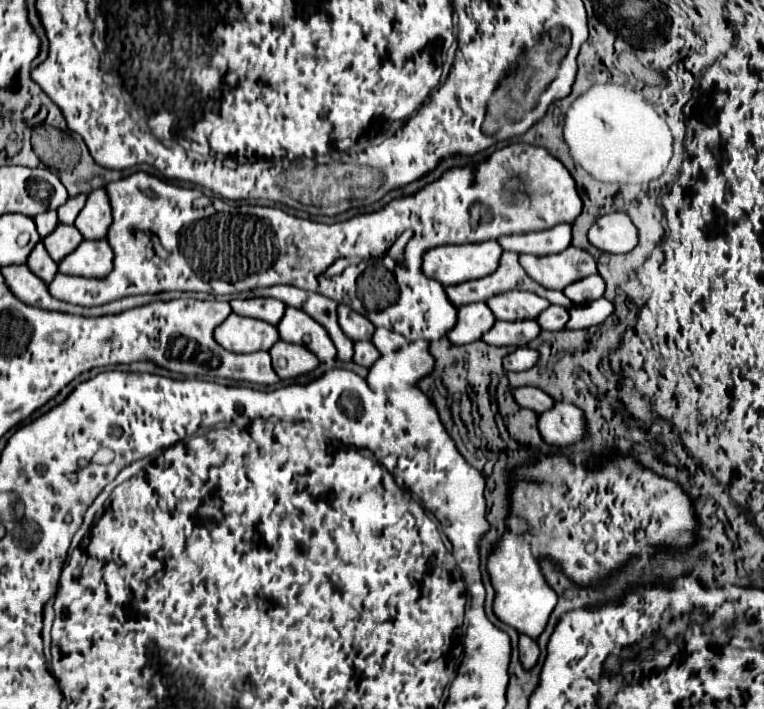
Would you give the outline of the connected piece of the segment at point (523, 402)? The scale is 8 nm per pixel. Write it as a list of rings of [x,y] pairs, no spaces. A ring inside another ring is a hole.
[[[521,386],[521,388],[511,388],[513,400],[521,406],[521,408],[529,408],[537,414],[549,410],[553,406],[553,398],[547,396],[543,390],[539,388],[531,388],[531,386]]]

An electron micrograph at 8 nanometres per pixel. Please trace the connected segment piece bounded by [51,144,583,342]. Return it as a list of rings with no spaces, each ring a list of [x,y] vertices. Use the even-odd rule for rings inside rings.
[[[513,144],[513,146],[505,146],[497,152],[493,152],[489,156],[487,162],[481,162],[479,166],[471,168],[455,168],[451,172],[447,172],[441,180],[425,186],[421,192],[413,194],[413,196],[407,196],[407,198],[397,198],[397,200],[391,200],[383,210],[379,212],[373,212],[373,214],[359,214],[347,222],[337,222],[337,224],[319,224],[319,222],[311,222],[311,220],[303,220],[303,218],[295,218],[295,216],[289,216],[285,214],[283,210],[277,210],[277,208],[263,208],[263,206],[251,206],[251,204],[235,204],[235,202],[227,202],[227,200],[221,200],[221,210],[215,210],[213,206],[209,206],[207,210],[195,210],[193,208],[193,200],[199,198],[201,194],[197,194],[197,190],[187,190],[187,188],[181,188],[181,186],[175,186],[175,184],[168,181],[162,181],[155,176],[149,176],[145,172],[135,172],[127,178],[121,178],[117,182],[111,182],[107,186],[107,194],[109,194],[109,200],[111,200],[111,208],[113,208],[113,222],[111,222],[111,230],[107,234],[107,240],[111,242],[111,248],[115,252],[115,260],[113,260],[113,270],[105,276],[105,278],[83,278],[83,276],[69,276],[69,274],[57,274],[55,280],[51,282],[51,294],[59,300],[65,300],[65,302],[71,302],[71,304],[79,304],[79,306],[101,306],[101,304],[107,304],[107,302],[113,302],[113,300],[121,300],[125,296],[135,296],[135,294],[157,294],[157,292],[169,292],[169,290],[181,290],[181,292],[207,292],[207,294],[239,294],[239,292],[247,292],[247,290],[253,290],[253,288],[267,288],[267,286],[275,286],[275,284],[291,284],[291,286],[299,286],[301,290],[309,290],[309,292],[317,292],[317,294],[323,294],[339,304],[347,304],[351,306],[355,312],[363,314],[365,318],[369,318],[375,326],[385,326],[387,330],[393,330],[393,332],[399,332],[403,334],[407,340],[439,340],[443,338],[453,326],[455,326],[455,318],[457,318],[457,308],[449,302],[443,286],[431,278],[425,278],[423,272],[421,272],[421,258],[425,254],[425,250],[429,248],[435,248],[435,246],[441,246],[441,244],[469,244],[469,242],[485,242],[485,240],[497,240],[499,236],[505,236],[505,234],[523,234],[523,232],[535,232],[535,230],[545,230],[545,228],[553,228],[561,222],[567,222],[571,224],[579,214],[581,214],[581,198],[577,194],[577,188],[575,188],[575,180],[571,178],[571,174],[567,172],[567,168],[557,160],[553,158],[545,148],[539,148],[539,146],[527,146],[527,144]],[[405,230],[413,230],[413,238],[411,242],[407,244],[405,248],[405,264],[399,264],[395,262],[391,256],[389,256],[389,248],[393,246],[393,242],[405,232]],[[339,258],[353,258],[357,262],[353,262],[351,266],[347,266],[339,276],[325,276],[325,270],[335,264]],[[399,300],[399,312],[381,312],[383,308],[391,308],[395,306]]]

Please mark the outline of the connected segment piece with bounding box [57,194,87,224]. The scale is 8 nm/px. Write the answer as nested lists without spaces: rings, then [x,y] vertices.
[[[79,194],[75,198],[69,198],[67,204],[59,206],[57,208],[57,214],[59,214],[59,222],[61,224],[73,224],[77,214],[81,212],[81,208],[85,206],[85,200],[87,200],[87,194]]]

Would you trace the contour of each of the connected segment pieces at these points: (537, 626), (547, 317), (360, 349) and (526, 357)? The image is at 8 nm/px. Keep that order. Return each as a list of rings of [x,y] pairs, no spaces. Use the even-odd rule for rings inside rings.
[[[507,532],[499,544],[495,546],[495,552],[489,558],[489,574],[493,588],[497,592],[493,602],[493,612],[497,618],[509,626],[513,626],[519,634],[527,634],[529,638],[537,640],[541,632],[547,626],[547,620],[557,604],[557,594],[547,586],[539,562],[531,550],[531,536],[527,534],[515,534]]]
[[[549,306],[539,314],[539,318],[535,318],[535,322],[539,322],[541,330],[563,330],[567,318],[569,312],[563,306]]]
[[[369,340],[367,342],[355,342],[355,356],[353,356],[355,364],[371,368],[377,358],[379,358],[379,350]]]
[[[517,348],[515,352],[511,352],[511,354],[507,354],[503,358],[503,368],[505,368],[505,372],[509,372],[509,370],[515,370],[515,372],[529,370],[529,368],[533,368],[537,364],[537,360],[539,360],[539,352],[537,350]]]

